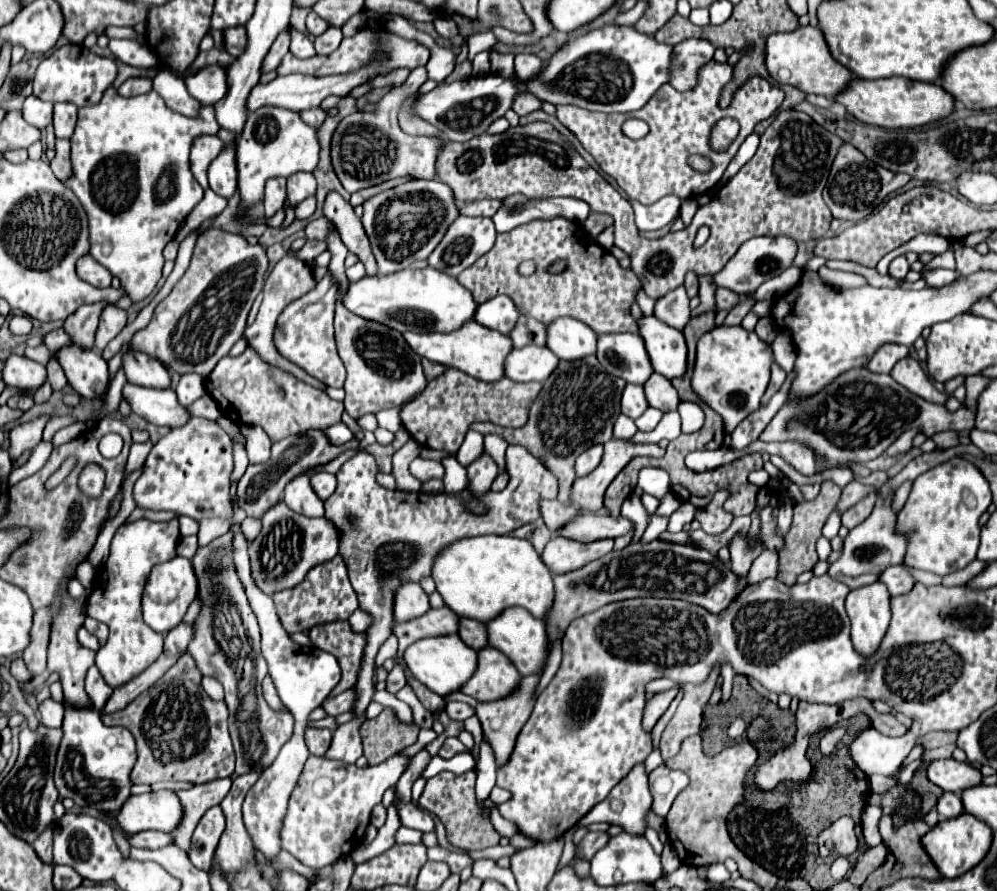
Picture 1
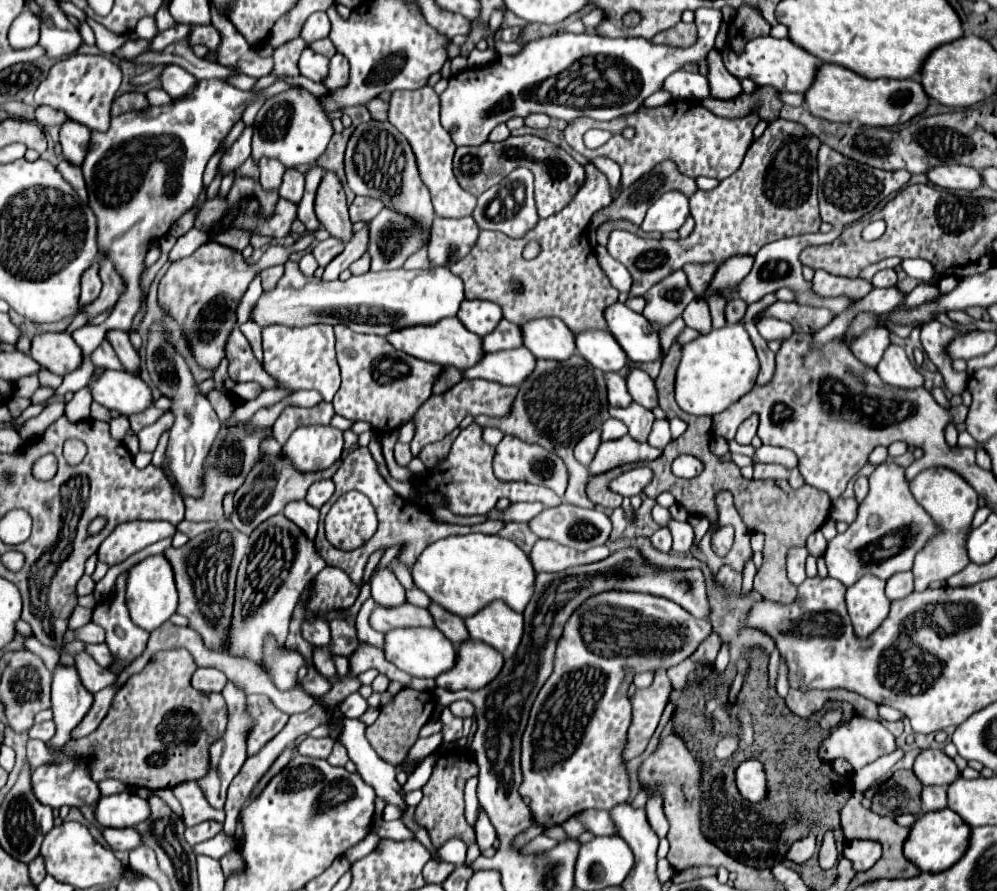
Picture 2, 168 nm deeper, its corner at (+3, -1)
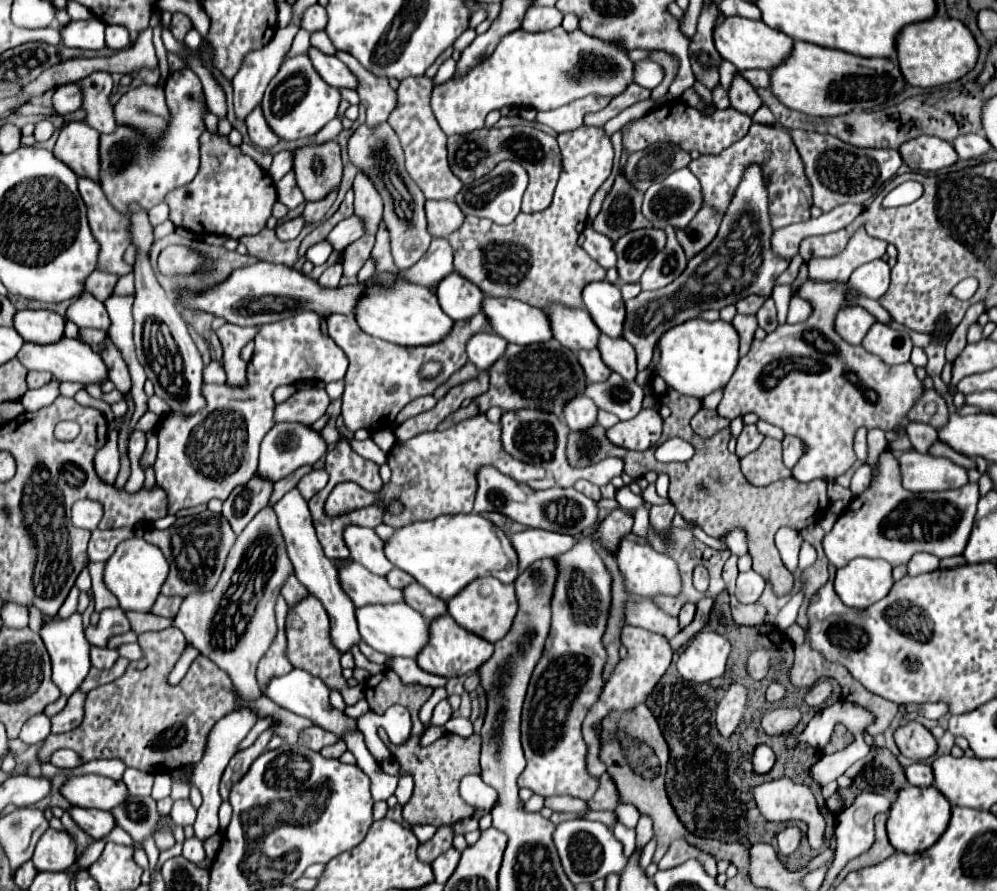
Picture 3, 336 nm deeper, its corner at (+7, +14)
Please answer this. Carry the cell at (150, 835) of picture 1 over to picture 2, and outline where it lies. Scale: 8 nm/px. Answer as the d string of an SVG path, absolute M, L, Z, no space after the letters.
M104 828L102 836L112 850L134 850L140 846L140 834L132 828Z

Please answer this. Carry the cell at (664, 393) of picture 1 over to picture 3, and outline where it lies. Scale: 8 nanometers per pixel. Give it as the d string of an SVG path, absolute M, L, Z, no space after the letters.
M602 335L598 349L602 353L602 359L606 365L626 377L626 381L634 381L638 375L636 369L636 357L634 357L634 347L626 339L612 339Z

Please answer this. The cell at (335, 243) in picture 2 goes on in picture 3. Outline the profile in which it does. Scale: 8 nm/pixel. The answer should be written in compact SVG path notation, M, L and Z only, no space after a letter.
M348 217L344 221L340 221L326 237L326 241L336 249L336 251L342 251L346 245L350 245L352 241L360 239L364 233L362 233L362 223L356 219L356 217Z

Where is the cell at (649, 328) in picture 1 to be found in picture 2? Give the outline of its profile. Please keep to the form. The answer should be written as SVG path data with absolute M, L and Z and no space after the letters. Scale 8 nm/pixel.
M616 302L604 312L608 332L618 340L620 348L632 362L652 362L662 356L660 340L650 322L642 316Z

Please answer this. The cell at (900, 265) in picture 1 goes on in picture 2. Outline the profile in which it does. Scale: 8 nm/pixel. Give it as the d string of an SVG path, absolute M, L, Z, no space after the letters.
M880 270L870 280L870 284L874 288L892 288L892 286L896 286L896 282L898 282L898 278L896 278L896 272L894 270Z

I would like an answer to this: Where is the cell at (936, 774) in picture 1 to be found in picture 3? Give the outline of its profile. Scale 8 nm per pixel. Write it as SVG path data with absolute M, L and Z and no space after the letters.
M910 721L908 725L900 727L896 731L894 739L896 739L896 745L902 751L902 755L912 761L930 759L938 751L938 743L936 743L934 735L916 721Z

